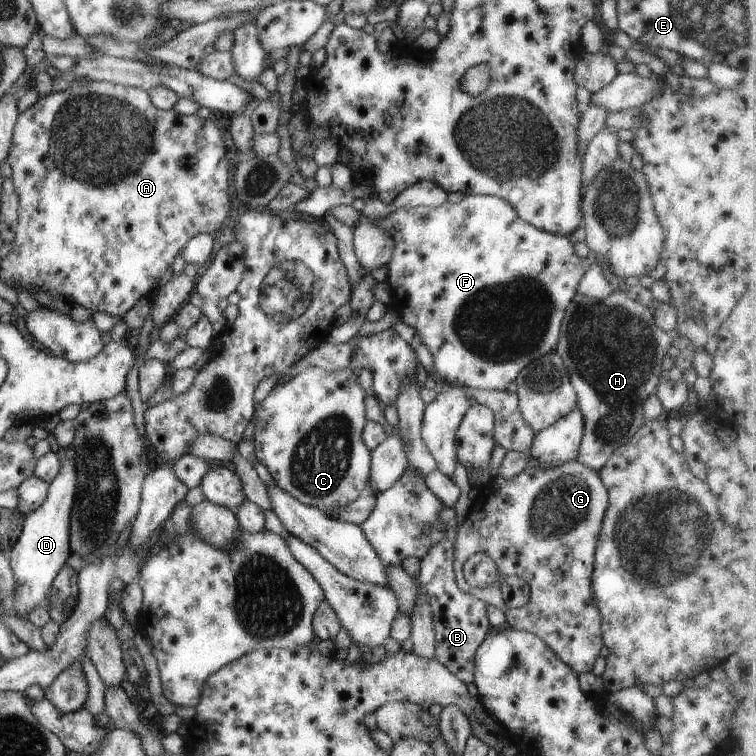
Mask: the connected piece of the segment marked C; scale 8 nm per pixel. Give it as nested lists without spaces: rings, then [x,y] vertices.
[[[306,367],[288,382],[272,388],[270,394],[256,404],[253,414],[256,459],[273,471],[273,480],[278,487],[301,503],[319,508],[329,517],[333,516],[333,511],[354,502],[369,486],[371,451],[362,436],[367,421],[364,399],[368,393],[356,379],[350,367],[335,371]]]

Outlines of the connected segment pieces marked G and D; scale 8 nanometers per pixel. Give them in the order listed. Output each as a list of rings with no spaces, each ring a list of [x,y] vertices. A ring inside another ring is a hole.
[[[574,459],[573,461],[567,462],[566,464],[557,467],[544,467],[539,466],[539,468],[526,467],[520,474],[517,474],[514,478],[505,479],[502,477],[493,477],[489,484],[484,487],[476,499],[476,501],[471,505],[470,510],[466,516],[464,522],[457,532],[456,544],[455,544],[455,559],[454,559],[454,570],[455,579],[459,589],[470,597],[481,600],[487,605],[494,605],[505,612],[505,617],[507,618],[508,624],[512,628],[519,631],[526,631],[541,638],[557,655],[560,660],[563,660],[568,666],[572,667],[572,670],[577,674],[582,672],[592,671],[592,666],[596,662],[596,658],[600,656],[600,650],[605,645],[603,643],[602,636],[602,617],[598,607],[594,603],[594,593],[592,590],[592,575],[594,572],[595,563],[595,550],[597,547],[597,540],[599,534],[601,533],[601,524],[603,523],[603,518],[605,517],[606,509],[609,505],[609,494],[608,489],[604,486],[601,481],[598,471],[593,468],[584,466],[580,461]],[[476,553],[486,553],[494,562],[496,563],[497,569],[500,571],[501,580],[502,578],[516,574],[520,578],[523,578],[530,586],[530,599],[523,607],[517,609],[509,608],[506,603],[504,603],[504,598],[502,598],[502,592],[500,591],[500,581],[498,583],[492,583],[485,589],[478,589],[467,583],[464,578],[464,561],[473,554]]]
[[[70,447],[58,454],[61,460],[60,470],[49,484],[44,502],[36,510],[26,514],[20,536],[7,552],[15,578],[15,596],[10,603],[21,617],[27,617],[35,606],[43,604],[55,576],[71,555],[70,517],[76,496],[77,472],[73,450]]]

